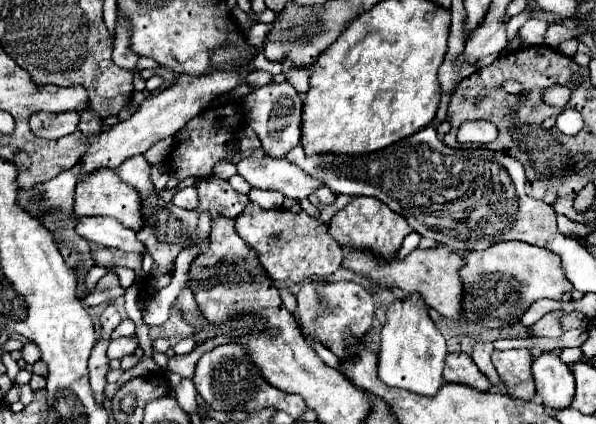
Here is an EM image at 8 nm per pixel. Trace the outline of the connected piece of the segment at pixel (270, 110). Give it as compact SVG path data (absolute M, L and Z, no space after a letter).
M272 82L254 90L254 112L248 112L248 126L258 134L262 148L276 158L284 158L290 146L300 142L300 120L302 120L302 98L296 88L286 82Z

